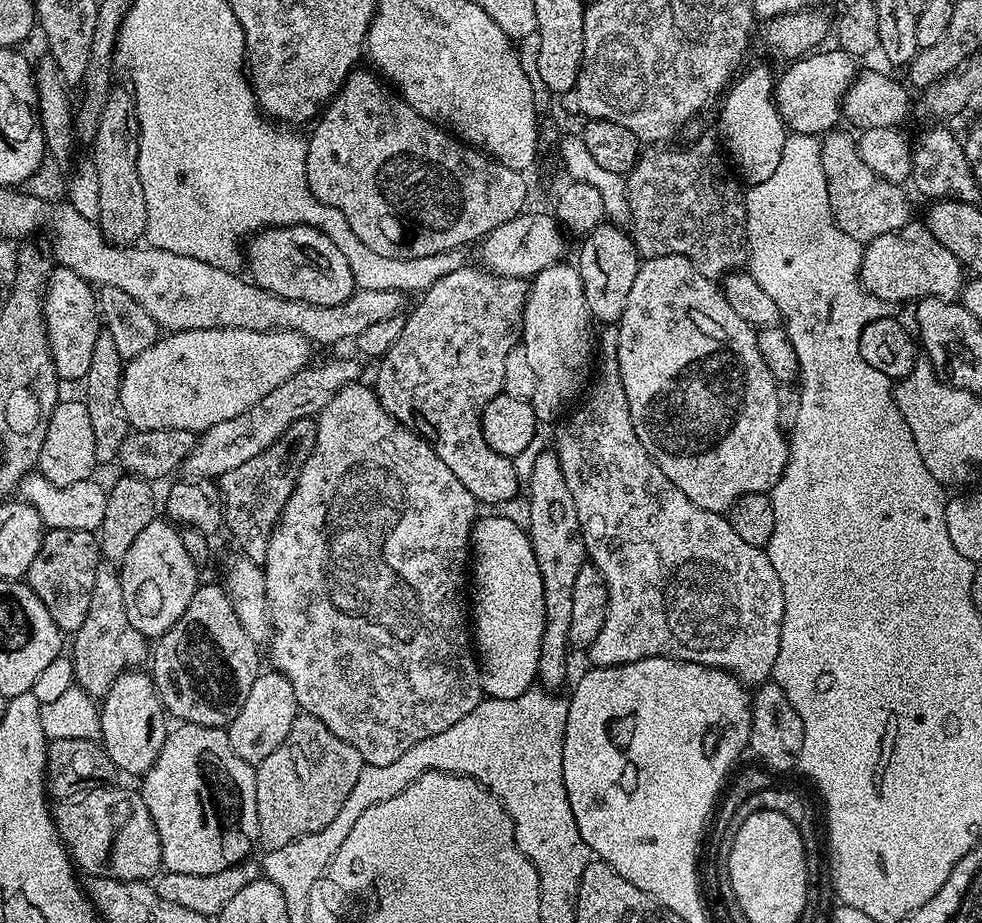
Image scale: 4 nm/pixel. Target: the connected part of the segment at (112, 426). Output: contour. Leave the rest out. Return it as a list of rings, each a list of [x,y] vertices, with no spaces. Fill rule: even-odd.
[[[101,331],[98,342],[94,342],[94,354],[90,358],[90,370],[82,381],[84,393],[82,399],[86,410],[90,413],[90,426],[94,430],[94,454],[97,465],[104,466],[117,459],[130,431],[126,414],[120,405],[120,375],[124,372],[125,360],[118,354],[114,346],[114,338]]]

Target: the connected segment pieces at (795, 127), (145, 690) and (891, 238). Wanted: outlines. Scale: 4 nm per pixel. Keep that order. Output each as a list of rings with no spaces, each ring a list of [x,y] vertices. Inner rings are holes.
[[[817,50],[793,60],[784,73],[774,80],[776,109],[785,129],[792,134],[819,137],[837,127],[842,120],[842,105],[846,90],[857,79],[857,61],[848,52]]]
[[[144,670],[123,672],[102,697],[99,705],[100,735],[99,743],[103,744],[110,762],[114,762],[117,773],[128,776],[143,777],[145,772],[154,766],[158,754],[170,731],[170,720],[164,711],[160,695],[151,675]]]
[[[910,222],[897,232],[882,234],[863,245],[864,257],[860,263],[860,286],[880,300],[909,300],[915,302],[925,296],[956,300],[966,283],[964,265],[950,254],[928,228],[927,223]]]

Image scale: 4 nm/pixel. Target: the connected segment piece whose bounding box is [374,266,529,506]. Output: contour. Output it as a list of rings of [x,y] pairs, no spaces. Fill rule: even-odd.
[[[465,266],[454,270],[454,274],[446,274],[442,278],[438,278],[438,282],[434,282],[434,286],[430,286],[419,297],[420,300],[416,304],[416,309],[409,314],[408,320],[405,319],[401,326],[401,333],[398,334],[397,341],[390,346],[389,350],[379,361],[380,369],[376,372],[376,381],[374,387],[376,389],[376,397],[382,402],[382,406],[392,417],[404,424],[410,431],[422,437],[429,446],[434,450],[434,454],[438,454],[438,458],[442,458],[442,462],[446,462],[446,466],[458,478],[458,482],[462,482],[462,486],[466,486],[466,490],[470,490],[470,494],[481,505],[491,506],[493,504],[501,504],[507,500],[517,499],[516,492],[516,468],[511,459],[502,454],[498,454],[494,450],[490,450],[490,446],[485,442],[482,434],[482,426],[480,419],[486,410],[486,406],[495,396],[501,395],[504,391],[502,386],[502,373],[506,367],[506,354],[510,354],[510,350],[514,350],[514,346],[521,343],[522,333],[524,331],[524,304],[528,301],[529,285],[523,279],[510,278],[509,276],[499,276],[493,272],[489,272],[483,266]]]

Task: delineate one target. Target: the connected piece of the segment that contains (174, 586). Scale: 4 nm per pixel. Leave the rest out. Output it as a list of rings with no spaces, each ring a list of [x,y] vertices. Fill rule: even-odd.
[[[164,518],[152,520],[150,526],[134,538],[134,546],[126,550],[118,571],[130,626],[149,638],[163,636],[182,614],[186,614],[186,606],[190,606],[198,587],[198,566],[186,555],[179,531]]]

